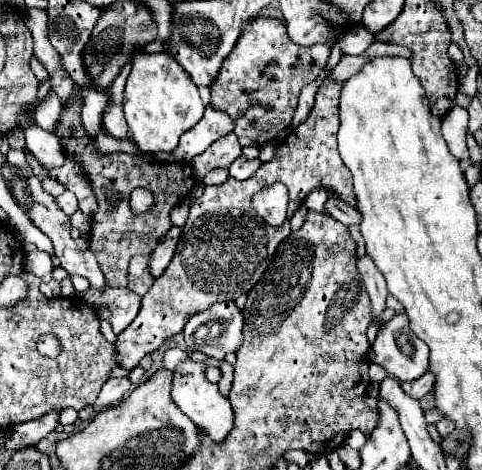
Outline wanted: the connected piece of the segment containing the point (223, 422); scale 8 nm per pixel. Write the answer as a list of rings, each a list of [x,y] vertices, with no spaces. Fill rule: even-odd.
[[[210,359],[206,363],[194,363],[194,361],[180,363],[176,367],[176,371],[174,371],[172,399],[200,427],[202,433],[206,433],[214,443],[222,443],[228,437],[228,433],[232,431],[232,427],[234,427],[234,411],[230,407],[230,401],[224,399],[218,393],[218,385],[212,385],[204,377],[204,369],[212,367],[212,365],[220,365],[220,361]]]

